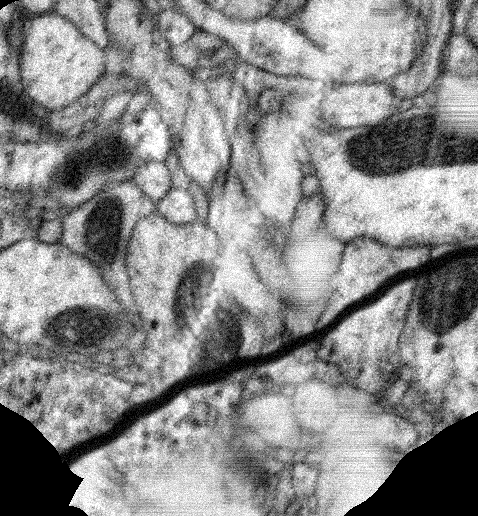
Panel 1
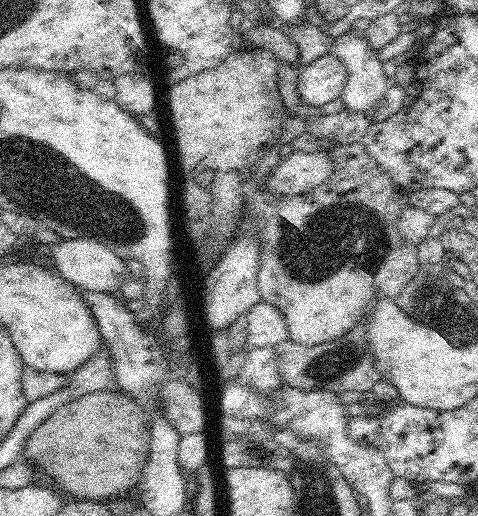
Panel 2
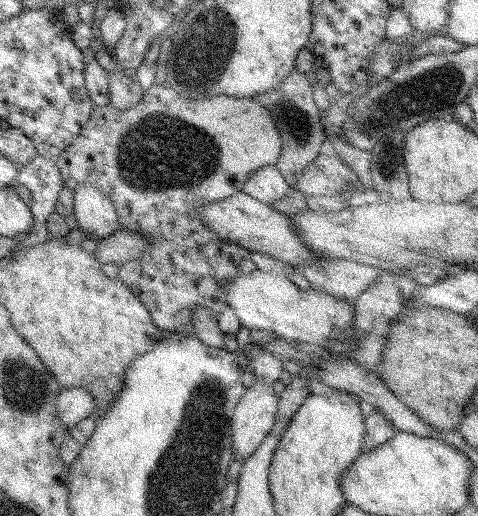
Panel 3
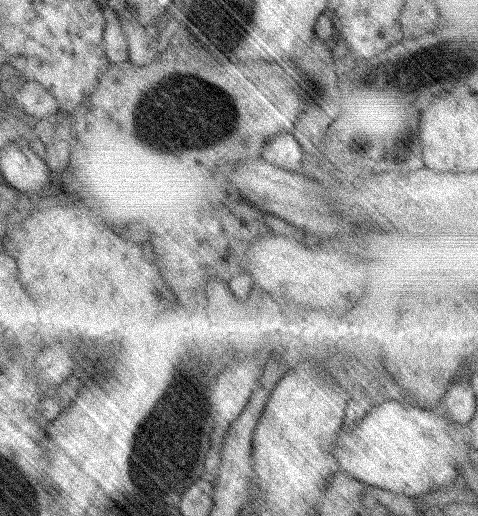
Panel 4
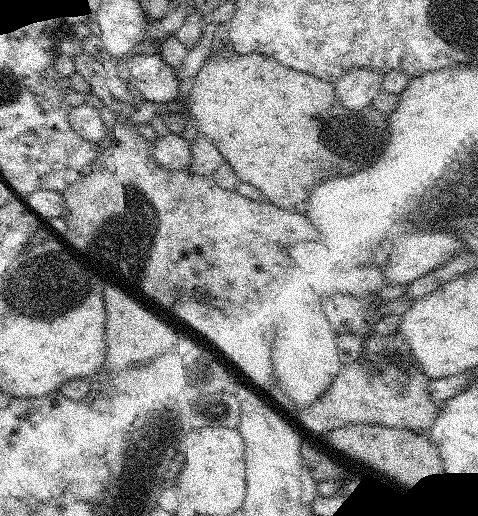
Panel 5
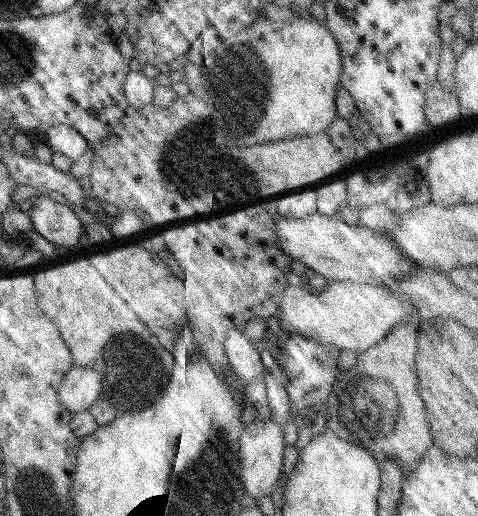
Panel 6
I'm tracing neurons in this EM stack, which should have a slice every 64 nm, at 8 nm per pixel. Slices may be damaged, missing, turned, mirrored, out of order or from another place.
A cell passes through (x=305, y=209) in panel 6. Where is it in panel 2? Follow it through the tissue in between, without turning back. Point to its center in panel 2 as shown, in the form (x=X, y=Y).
(x=267, y=328)

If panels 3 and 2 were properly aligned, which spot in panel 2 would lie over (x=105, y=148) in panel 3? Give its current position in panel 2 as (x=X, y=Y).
(x=360, y=194)

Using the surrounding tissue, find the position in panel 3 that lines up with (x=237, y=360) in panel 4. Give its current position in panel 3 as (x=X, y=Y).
(x=251, y=399)

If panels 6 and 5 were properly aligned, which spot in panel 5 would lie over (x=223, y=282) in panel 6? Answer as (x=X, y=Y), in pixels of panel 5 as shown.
(x=245, y=248)

